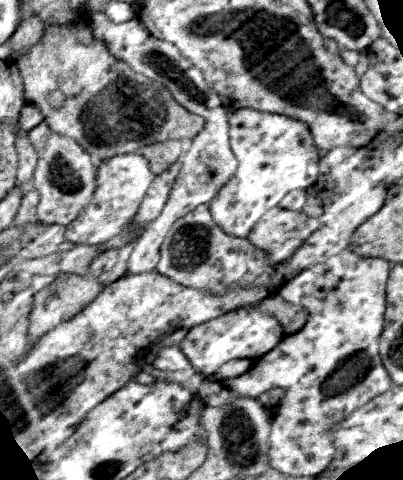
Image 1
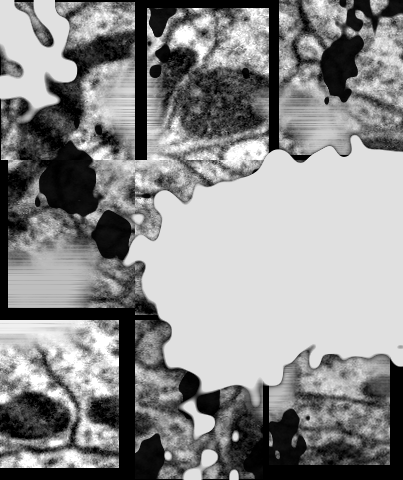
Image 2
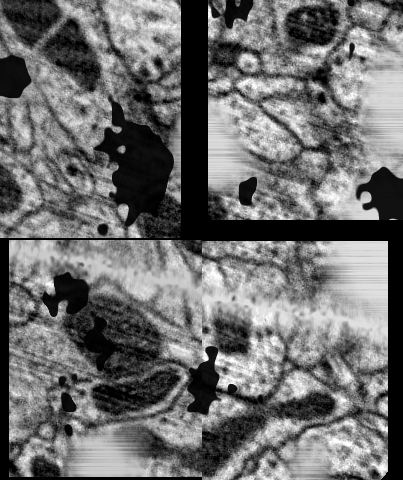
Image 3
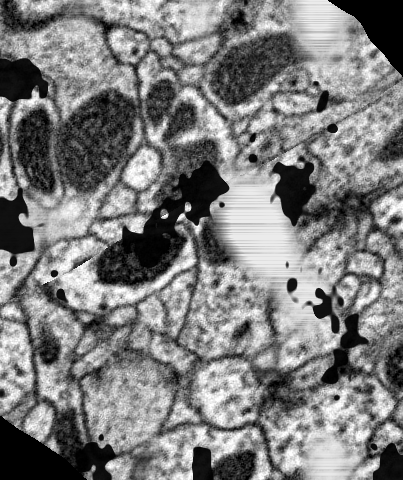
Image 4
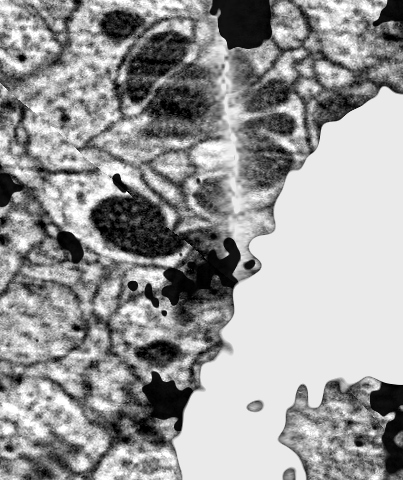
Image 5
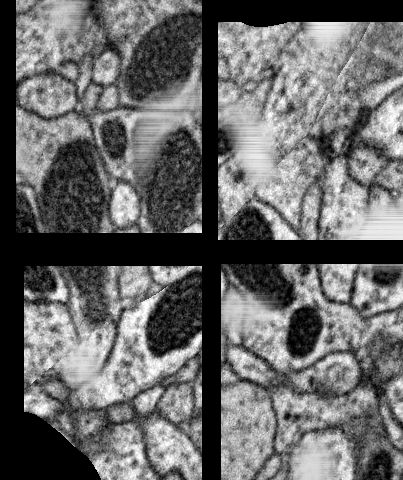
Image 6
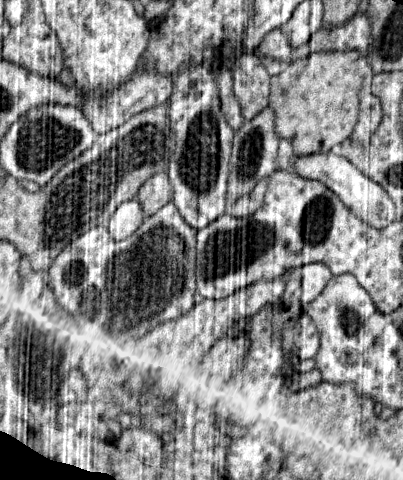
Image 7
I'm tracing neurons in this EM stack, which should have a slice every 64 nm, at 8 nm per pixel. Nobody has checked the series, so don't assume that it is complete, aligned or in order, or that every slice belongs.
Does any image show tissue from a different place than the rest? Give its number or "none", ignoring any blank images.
none

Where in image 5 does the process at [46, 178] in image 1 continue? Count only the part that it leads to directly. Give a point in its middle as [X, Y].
[269, 153]

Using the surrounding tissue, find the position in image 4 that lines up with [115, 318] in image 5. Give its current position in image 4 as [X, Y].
[185, 339]

